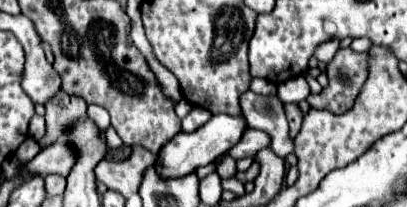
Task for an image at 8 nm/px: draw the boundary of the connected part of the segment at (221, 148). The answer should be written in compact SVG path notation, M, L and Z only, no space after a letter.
M213 115L213 119L209 119L197 131L193 131L193 133L181 131L179 135L175 135L175 139L171 139L163 147L163 151L159 151L159 163L155 167L157 167L157 171L159 171L159 175L163 179L169 179L169 177L173 179L173 177L179 177L179 175L189 175L197 167L209 165L215 159L227 155L227 151L243 137L245 129L247 129L247 121L245 121L243 115L239 115L239 117L233 117L233 115Z

